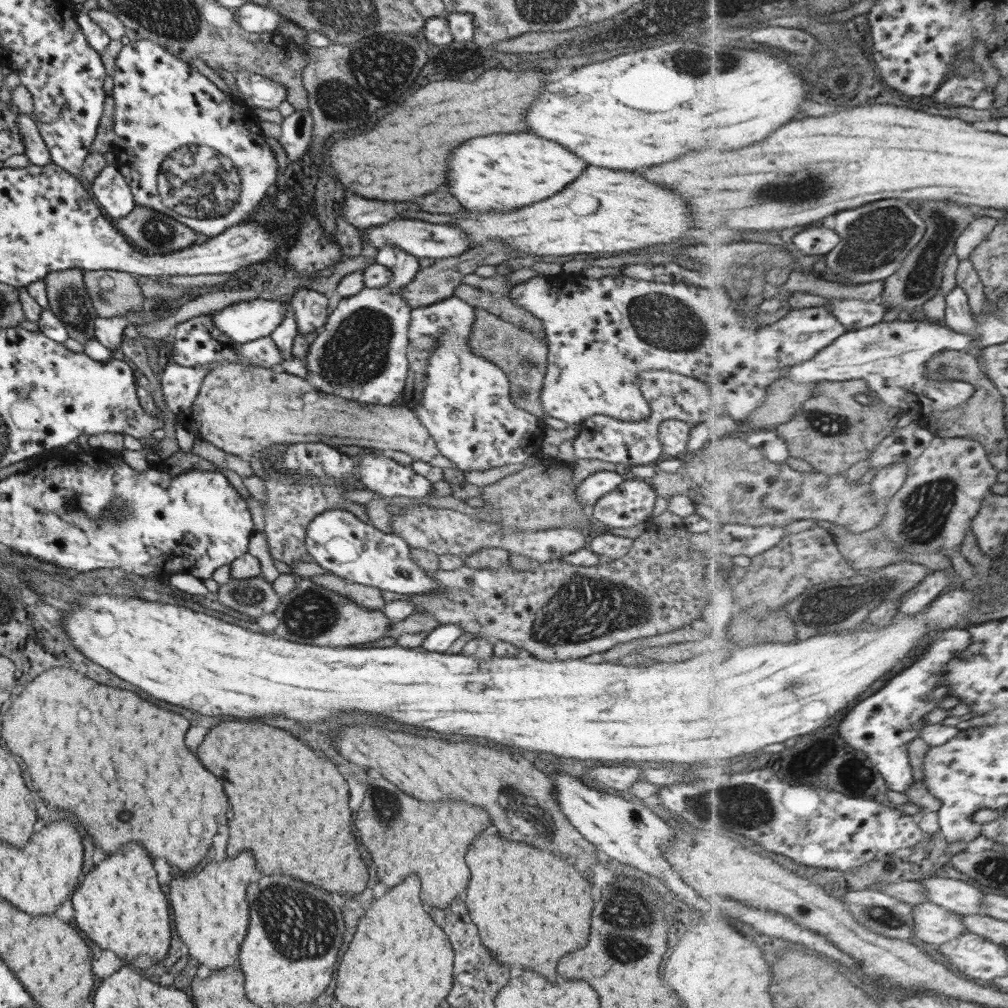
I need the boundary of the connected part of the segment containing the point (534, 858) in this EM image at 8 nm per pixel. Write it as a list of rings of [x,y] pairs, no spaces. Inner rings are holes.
[[[496,828],[482,832],[474,840],[474,844],[468,848],[466,862],[472,870],[472,880],[468,884],[470,888],[466,892],[468,912],[480,930],[482,942],[494,954],[494,960],[508,966],[528,966],[554,984],[558,960],[568,952],[584,948],[588,942],[590,912],[594,908],[590,882],[584,880],[564,858],[542,852],[528,844],[508,842],[498,836]]]

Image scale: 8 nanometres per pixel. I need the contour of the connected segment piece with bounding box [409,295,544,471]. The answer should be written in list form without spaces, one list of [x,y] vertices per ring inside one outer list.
[[[452,295],[440,302],[416,307],[411,310],[409,330],[413,335],[438,337],[438,346],[433,348],[429,358],[423,396],[410,409],[415,417],[428,429],[439,451],[457,464],[457,468],[466,470],[488,470],[506,464],[524,462],[540,450],[543,435],[543,421],[518,408],[510,394],[510,381],[506,373],[492,360],[482,358],[469,348],[469,334],[476,320],[476,307],[468,305],[459,297]]]

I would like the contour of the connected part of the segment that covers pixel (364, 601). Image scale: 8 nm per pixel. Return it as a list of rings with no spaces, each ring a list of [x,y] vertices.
[[[319,572],[311,578],[314,583],[349,598],[362,608],[383,610],[385,607],[386,602],[380,589],[347,581],[346,579],[339,578],[334,573],[323,574]]]

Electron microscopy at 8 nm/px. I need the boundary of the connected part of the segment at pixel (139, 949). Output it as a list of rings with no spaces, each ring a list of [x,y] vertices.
[[[126,844],[112,856],[100,862],[98,868],[88,872],[88,876],[81,880],[82,884],[72,894],[72,904],[78,928],[96,942],[102,950],[112,950],[118,958],[126,960],[136,968],[150,968],[158,960],[164,960],[170,950],[170,914],[168,902],[162,890],[158,890],[156,870],[148,852],[138,844]]]

